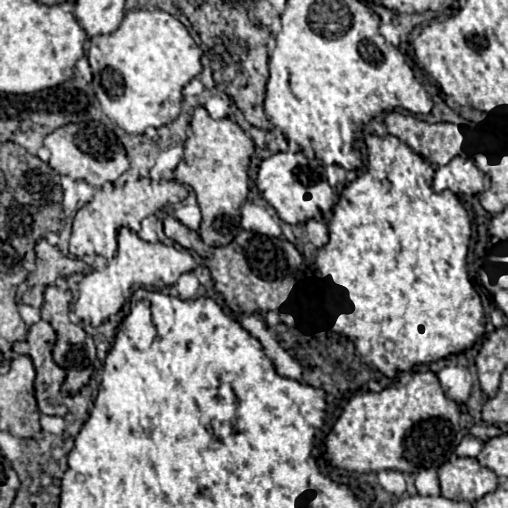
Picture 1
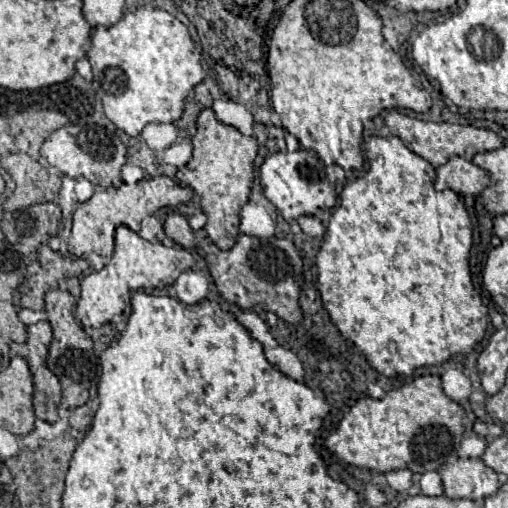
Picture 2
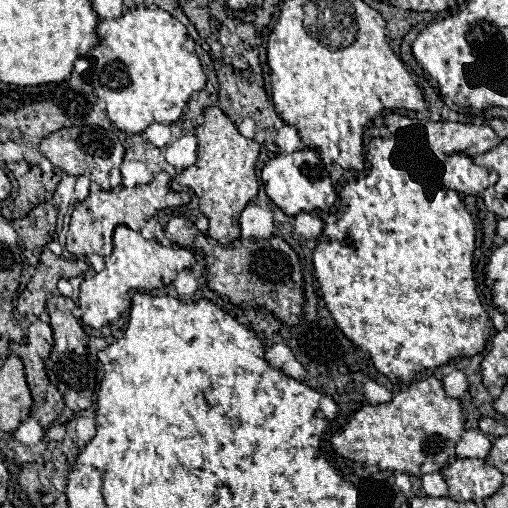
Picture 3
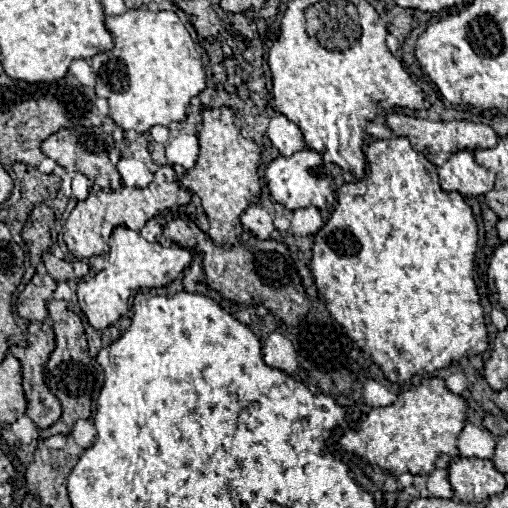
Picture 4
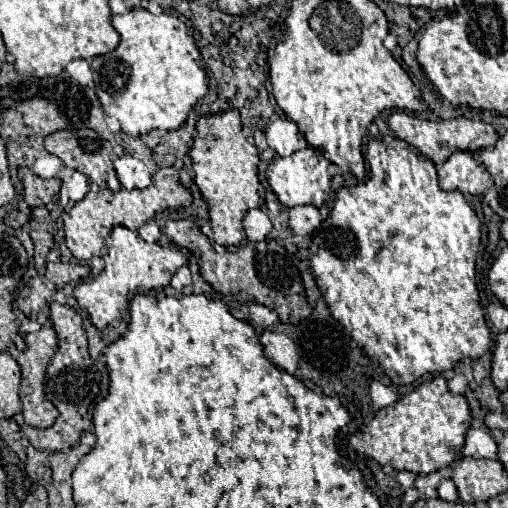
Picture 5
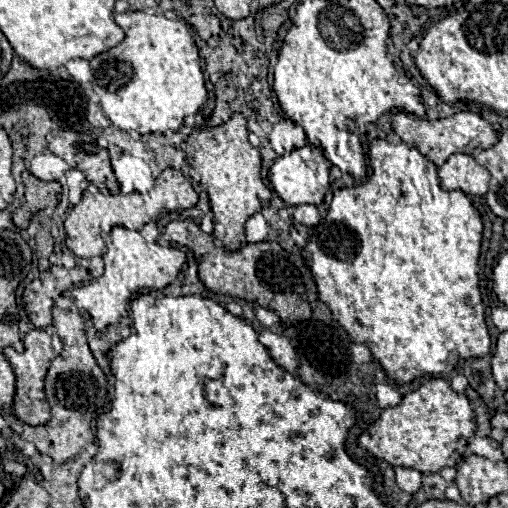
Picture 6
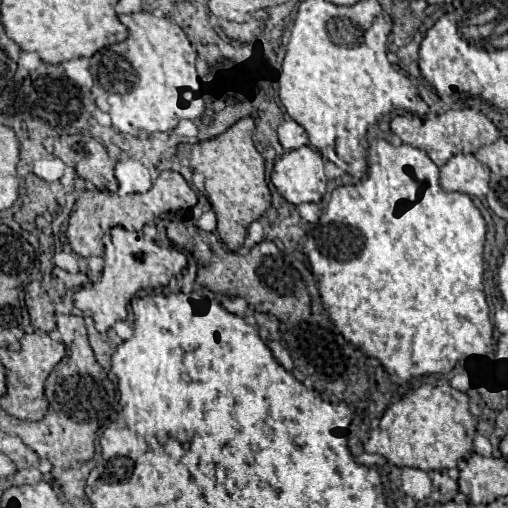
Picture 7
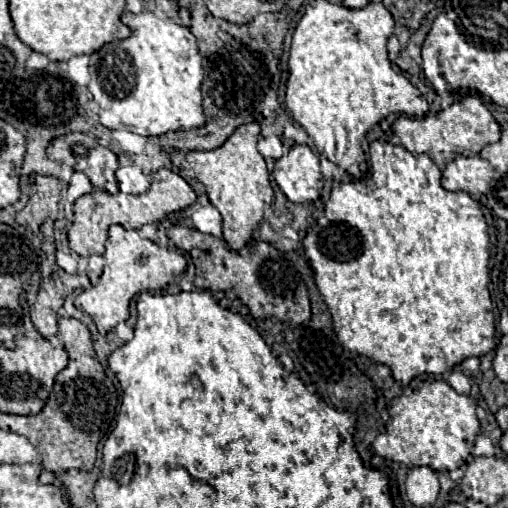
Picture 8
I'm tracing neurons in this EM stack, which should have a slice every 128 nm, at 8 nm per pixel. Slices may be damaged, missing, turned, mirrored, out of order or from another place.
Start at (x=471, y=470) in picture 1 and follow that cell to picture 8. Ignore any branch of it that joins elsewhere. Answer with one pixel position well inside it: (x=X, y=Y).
(x=486, y=480)

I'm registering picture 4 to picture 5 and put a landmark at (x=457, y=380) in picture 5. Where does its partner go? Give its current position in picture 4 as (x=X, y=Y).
(x=457, y=380)

